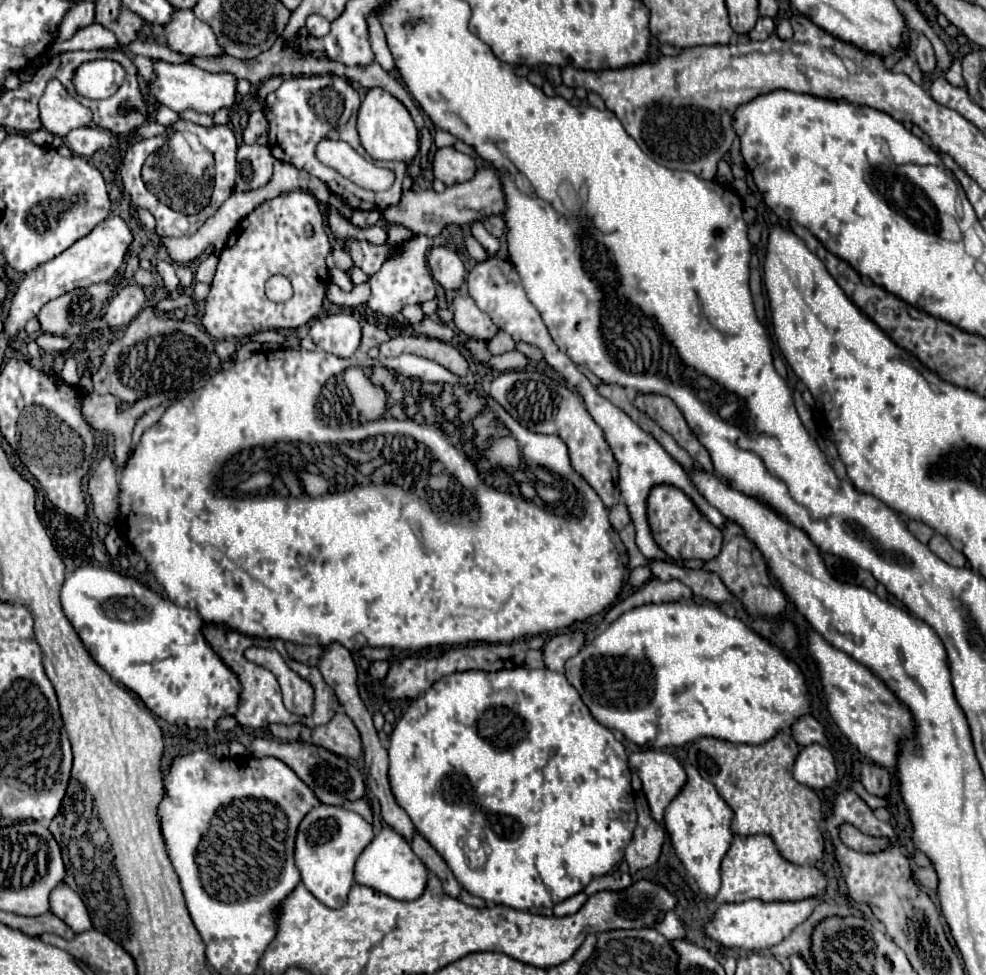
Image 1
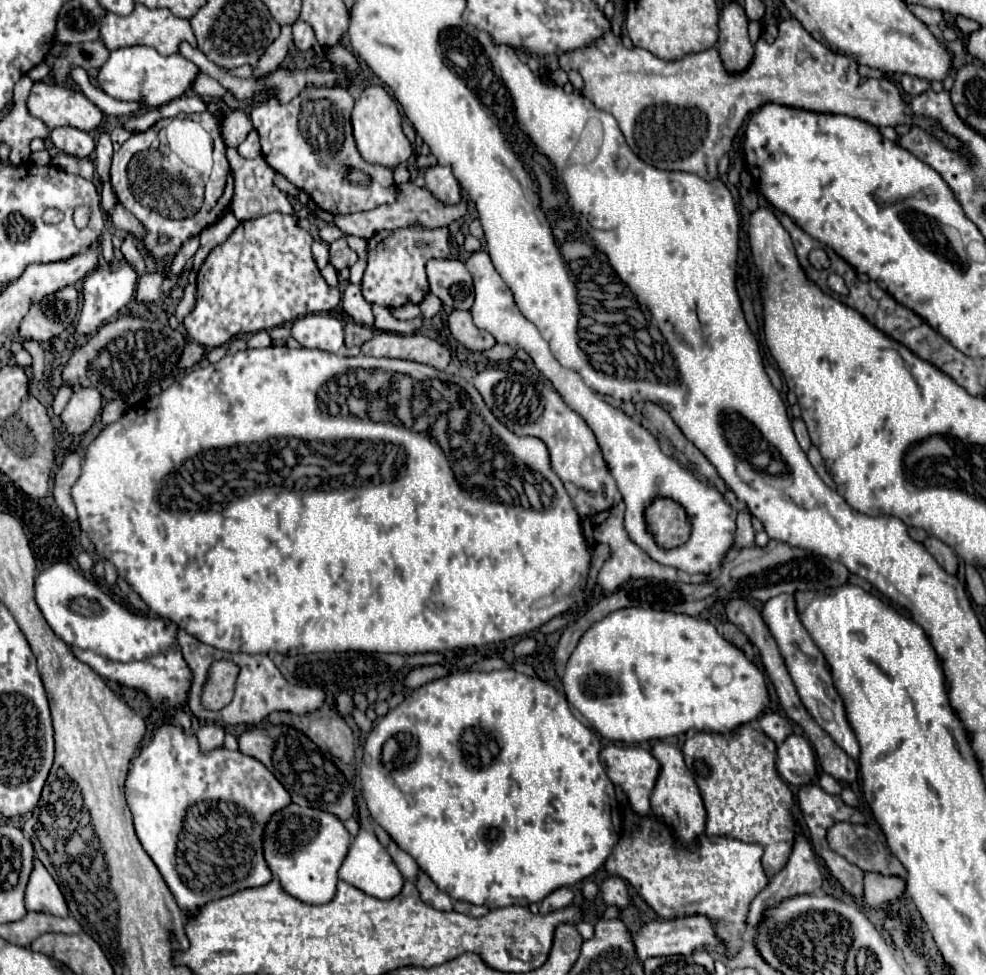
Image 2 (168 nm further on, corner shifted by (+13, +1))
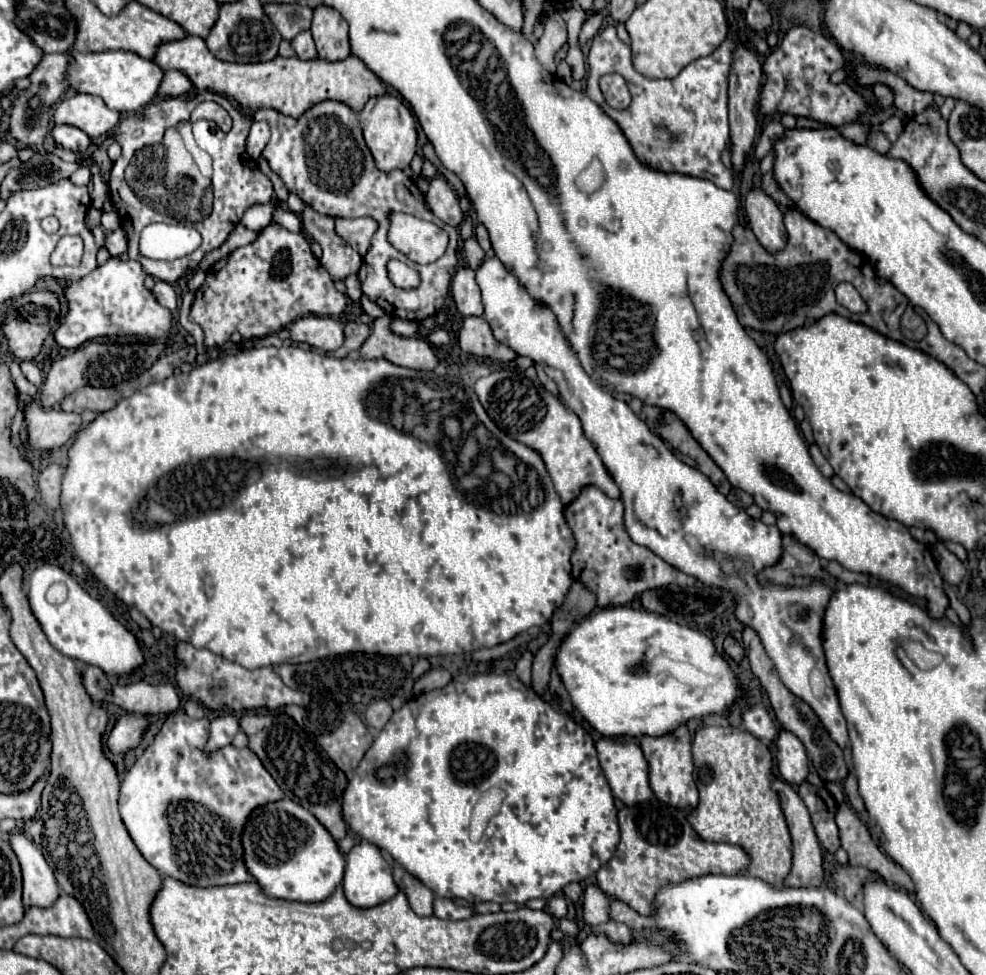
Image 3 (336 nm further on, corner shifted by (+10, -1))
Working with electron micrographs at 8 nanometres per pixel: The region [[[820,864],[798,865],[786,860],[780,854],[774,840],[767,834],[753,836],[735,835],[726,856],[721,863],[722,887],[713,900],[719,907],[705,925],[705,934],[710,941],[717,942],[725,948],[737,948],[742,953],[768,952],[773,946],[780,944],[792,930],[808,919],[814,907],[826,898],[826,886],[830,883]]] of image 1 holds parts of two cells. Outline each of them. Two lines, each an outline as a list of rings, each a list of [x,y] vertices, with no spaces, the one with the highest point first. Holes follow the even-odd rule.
[[[767,834],[735,835],[721,863],[722,887],[713,900],[718,905],[758,899],[762,902],[796,902],[807,898],[826,898],[830,883],[820,864],[798,865],[780,854]]]
[[[807,898],[796,902],[762,902],[753,899],[721,904],[711,921],[705,925],[705,934],[710,941],[725,948],[737,948],[742,953],[768,952],[784,941],[796,926],[807,920],[818,903],[821,903],[821,898]]]

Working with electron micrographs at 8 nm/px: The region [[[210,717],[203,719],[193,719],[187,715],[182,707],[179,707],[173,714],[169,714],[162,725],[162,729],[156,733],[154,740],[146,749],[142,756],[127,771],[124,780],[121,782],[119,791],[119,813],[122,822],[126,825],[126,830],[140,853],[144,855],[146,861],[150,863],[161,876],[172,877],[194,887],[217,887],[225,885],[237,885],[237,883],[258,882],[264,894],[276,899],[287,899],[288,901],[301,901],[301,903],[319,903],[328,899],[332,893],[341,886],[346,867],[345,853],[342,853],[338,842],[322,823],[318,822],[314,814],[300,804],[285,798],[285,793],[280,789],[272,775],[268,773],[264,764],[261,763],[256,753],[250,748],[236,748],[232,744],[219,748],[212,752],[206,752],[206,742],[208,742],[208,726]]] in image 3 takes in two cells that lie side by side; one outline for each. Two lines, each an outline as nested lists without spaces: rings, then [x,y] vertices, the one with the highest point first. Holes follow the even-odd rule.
[[[179,707],[173,714],[169,714],[162,725],[162,729],[156,733],[154,740],[146,749],[142,756],[127,771],[124,780],[121,782],[119,791],[119,813],[122,816],[122,822],[126,825],[126,830],[130,833],[130,837],[140,853],[144,855],[146,861],[150,863],[161,876],[172,877],[184,883],[185,885],[193,885],[194,887],[217,887],[225,885],[237,885],[237,883],[255,882],[254,876],[247,871],[246,862],[243,862],[243,846],[242,836],[248,818],[254,810],[267,803],[282,801],[285,793],[280,789],[272,775],[268,773],[264,764],[261,763],[256,753],[250,748],[236,748],[232,744],[219,748],[212,752],[206,752],[206,742],[208,742],[208,726],[210,717],[205,716],[203,719],[193,719],[187,715],[182,707]]]
[[[284,798],[254,810],[244,829],[242,846],[247,871],[268,897],[319,903],[343,882],[345,853],[314,814],[292,799]]]

